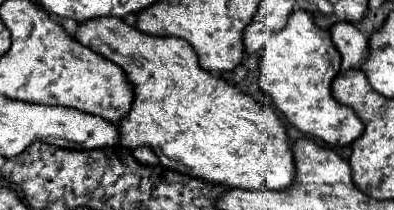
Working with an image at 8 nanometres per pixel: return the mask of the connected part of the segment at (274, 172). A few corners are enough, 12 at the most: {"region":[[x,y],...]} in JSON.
{"region":[[103,16],[73,38],[119,64],[121,146],[231,188],[285,190],[271,108],[187,40]]}

